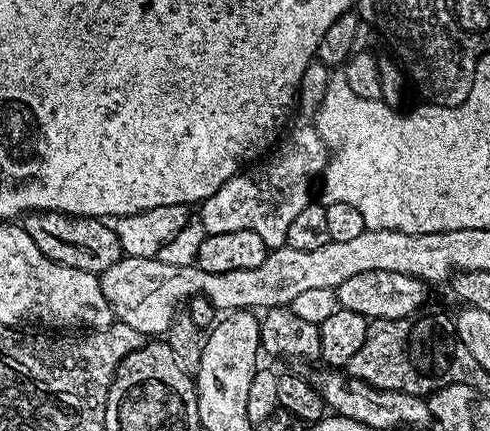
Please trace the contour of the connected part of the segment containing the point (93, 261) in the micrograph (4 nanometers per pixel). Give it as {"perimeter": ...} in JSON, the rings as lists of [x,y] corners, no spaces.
{"perimeter":[[[33,211],[22,219],[22,226],[30,241],[50,257],[50,261],[66,265],[70,269],[82,269],[86,273],[99,275],[110,269],[122,258],[120,242],[115,226],[104,219],[84,219],[81,215],[63,215],[57,211]]]}

